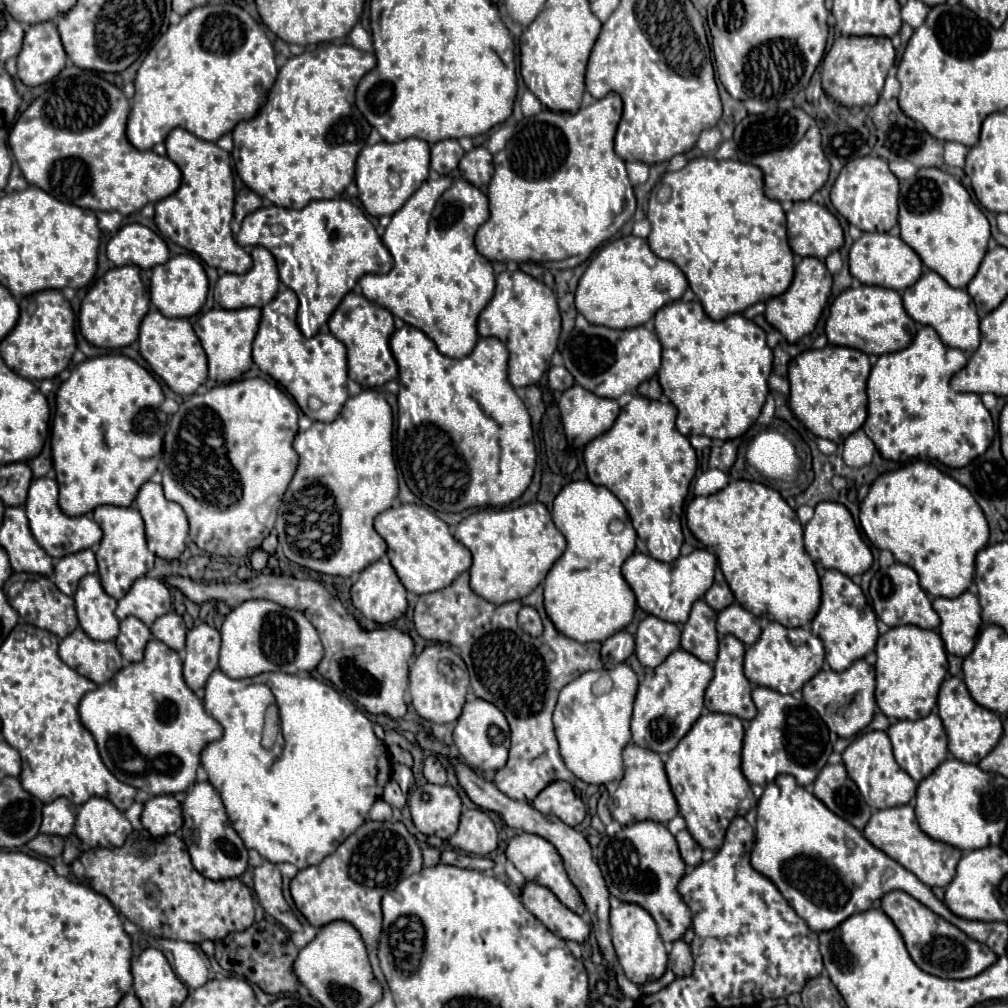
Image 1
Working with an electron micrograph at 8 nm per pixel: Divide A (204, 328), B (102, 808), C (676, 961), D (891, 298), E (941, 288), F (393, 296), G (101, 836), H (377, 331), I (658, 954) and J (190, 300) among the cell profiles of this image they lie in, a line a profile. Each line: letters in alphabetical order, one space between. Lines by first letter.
A
B G
C
D
E
F
H
I
J

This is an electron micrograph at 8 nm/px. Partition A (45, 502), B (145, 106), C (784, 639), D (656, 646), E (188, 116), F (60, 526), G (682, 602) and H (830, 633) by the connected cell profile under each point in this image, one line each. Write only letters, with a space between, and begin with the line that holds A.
A F
B E
C
D
G
H

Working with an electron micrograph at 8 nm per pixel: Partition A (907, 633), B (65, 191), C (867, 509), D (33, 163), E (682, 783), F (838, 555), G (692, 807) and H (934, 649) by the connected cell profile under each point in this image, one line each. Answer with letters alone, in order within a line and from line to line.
A H
B D
C
E G
F

